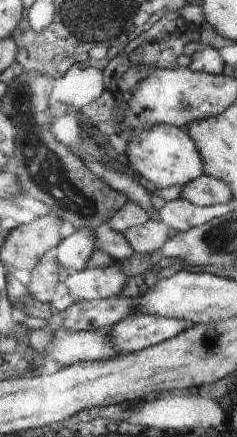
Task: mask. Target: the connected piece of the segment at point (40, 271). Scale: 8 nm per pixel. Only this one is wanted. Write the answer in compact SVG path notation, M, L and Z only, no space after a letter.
M41 259L31 270L30 282L26 287L33 298L42 303L50 303L59 281L58 263Z

